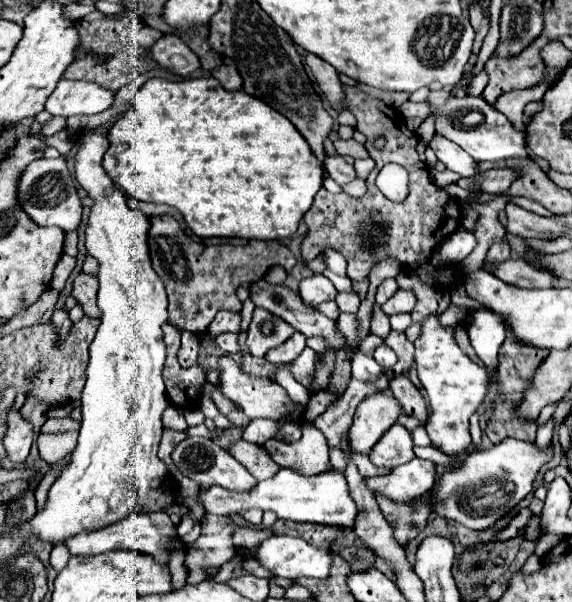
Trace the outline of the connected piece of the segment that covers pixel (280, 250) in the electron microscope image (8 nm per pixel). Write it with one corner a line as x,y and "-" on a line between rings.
170,215
152,217
150,223
152,227
148,233
148,247
154,271
166,283
166,293
170,299
168,323
184,331
204,333
220,309
240,311
242,303
236,297
236,289
242,281
260,279
274,265
280,265
286,271
296,265
296,257
280,241
252,239
246,243
246,247
204,245
192,241
190,235
184,233
178,221

